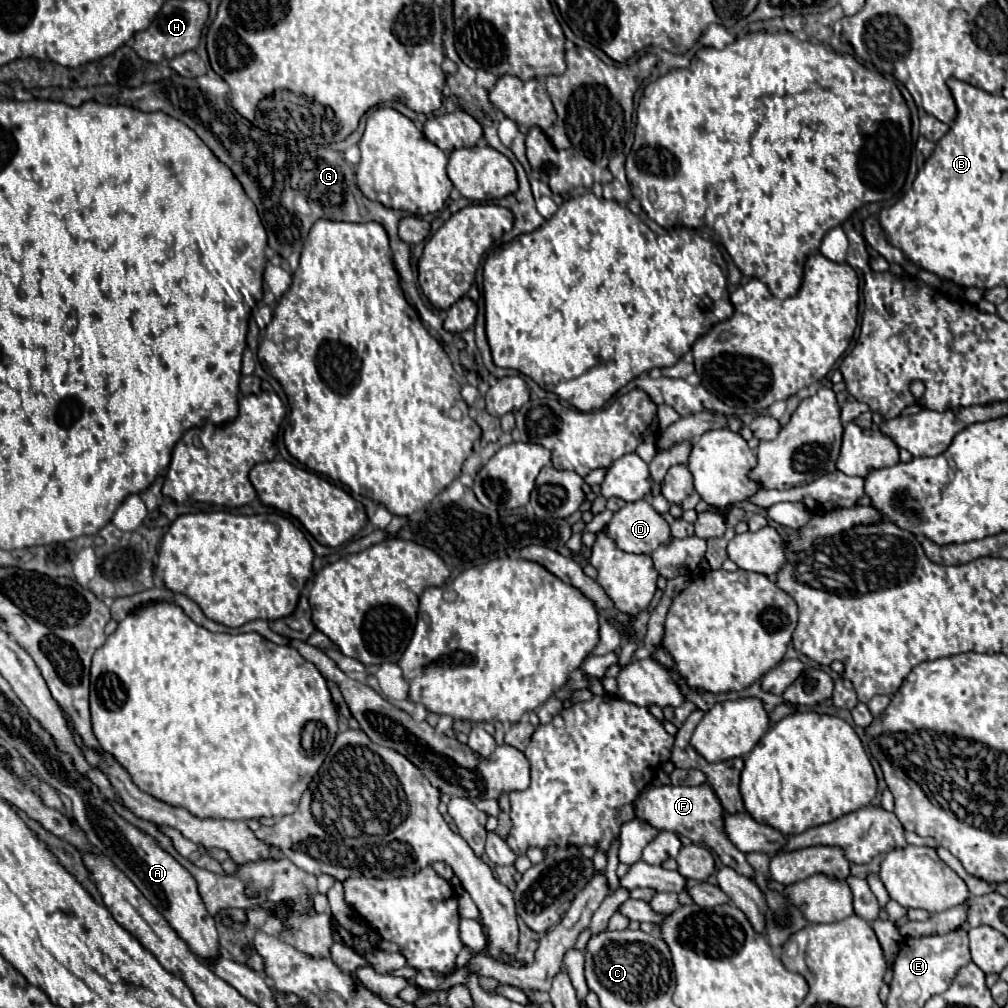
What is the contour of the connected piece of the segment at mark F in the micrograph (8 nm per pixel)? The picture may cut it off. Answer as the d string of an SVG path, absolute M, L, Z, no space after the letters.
M700 784L700 786L648 786L636 798L634 810L636 810L636 818L646 820L654 828L670 830L670 832L676 832L676 834L692 840L694 844L708 846L716 856L720 856L722 864L736 868L736 872L740 872L748 878L754 876L754 870L746 862L744 854L728 840L728 834L724 832L724 818L722 818L724 810L722 810L718 796L712 792L712 788L708 784Z

